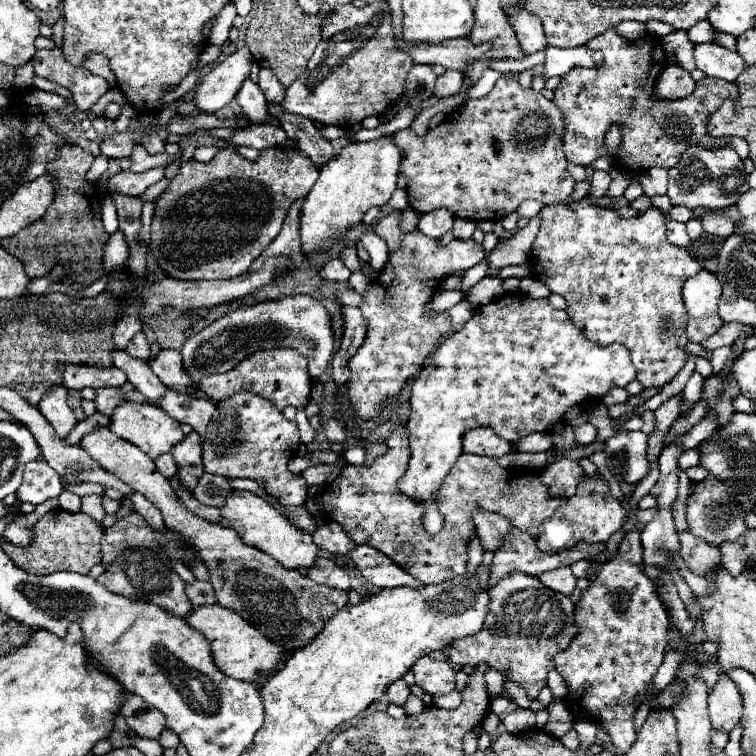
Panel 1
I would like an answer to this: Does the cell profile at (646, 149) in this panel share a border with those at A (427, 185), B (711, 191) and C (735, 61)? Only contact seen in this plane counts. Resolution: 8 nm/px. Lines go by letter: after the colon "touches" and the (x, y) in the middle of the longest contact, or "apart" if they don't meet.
A: touches (564, 128)
B: touches (706, 147)
C: touches (721, 79)

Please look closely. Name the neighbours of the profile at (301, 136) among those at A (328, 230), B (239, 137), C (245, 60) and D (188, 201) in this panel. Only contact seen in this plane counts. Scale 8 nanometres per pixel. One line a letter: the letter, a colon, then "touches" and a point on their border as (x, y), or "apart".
A: touches (328, 160)
B: touches (284, 131)
C: apart
D: touches (307, 156)

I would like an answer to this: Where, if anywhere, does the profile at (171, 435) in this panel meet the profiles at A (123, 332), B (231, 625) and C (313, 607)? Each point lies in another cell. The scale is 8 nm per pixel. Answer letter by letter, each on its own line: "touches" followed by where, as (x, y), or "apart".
A: apart
B: apart
C: touches (131, 443)

